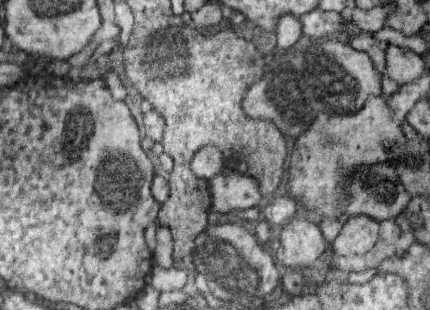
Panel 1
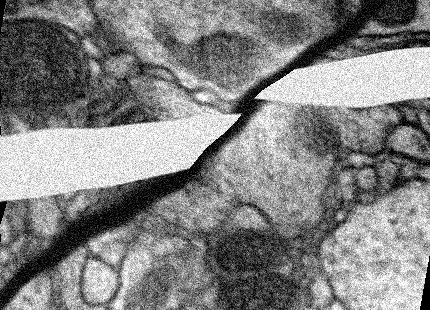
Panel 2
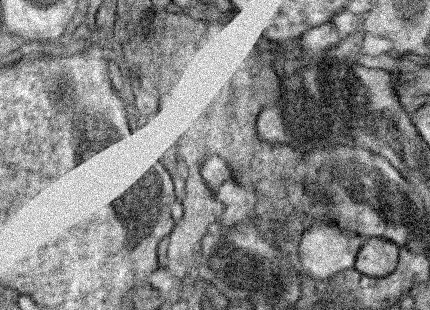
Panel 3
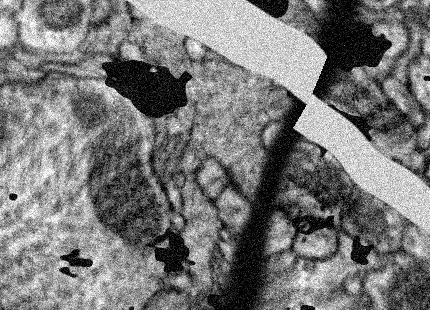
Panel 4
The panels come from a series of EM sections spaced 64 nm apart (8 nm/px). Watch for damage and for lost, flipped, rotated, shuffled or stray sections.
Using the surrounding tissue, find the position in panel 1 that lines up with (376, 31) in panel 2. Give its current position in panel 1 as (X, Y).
(90, 0)

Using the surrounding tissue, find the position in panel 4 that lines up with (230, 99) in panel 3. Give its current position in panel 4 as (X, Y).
(240, 111)

